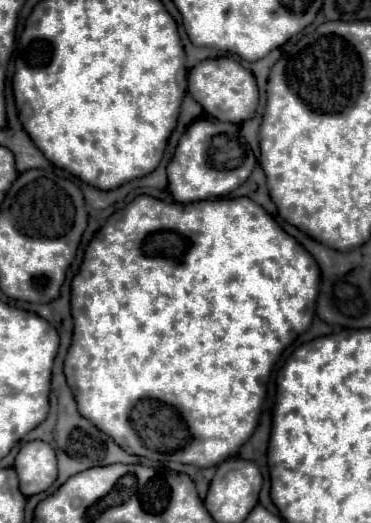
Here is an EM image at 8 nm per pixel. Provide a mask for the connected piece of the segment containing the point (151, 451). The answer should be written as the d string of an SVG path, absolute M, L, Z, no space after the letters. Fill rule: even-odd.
M144 194L134 198L124 209L110 216L88 242L82 264L70 286L74 334L68 356L64 360L64 376L76 398L78 412L130 454L160 462L194 464L200 468L220 464L222 460L236 454L238 448L254 432L260 416L260 406L266 396L264 384L267 383L267 378L283 352L304 330L308 330L312 322L312 306L318 296L318 280L320 268L314 258L292 236L288 236L262 206L258 206L250 198L214 198L190 204L168 204Z

